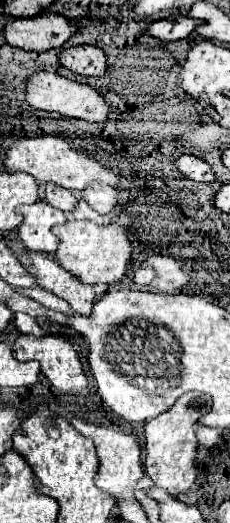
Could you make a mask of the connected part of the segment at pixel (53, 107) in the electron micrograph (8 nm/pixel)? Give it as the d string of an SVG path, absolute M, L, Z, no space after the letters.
M37 72L29 78L27 82L27 102L37 108L37 110L47 110L47 112L57 112L67 118L83 118L89 122L105 122L107 114L111 112L111 106L103 98L99 90L95 90L89 84L75 82L71 78L59 76L59 74L49 74L49 72Z

